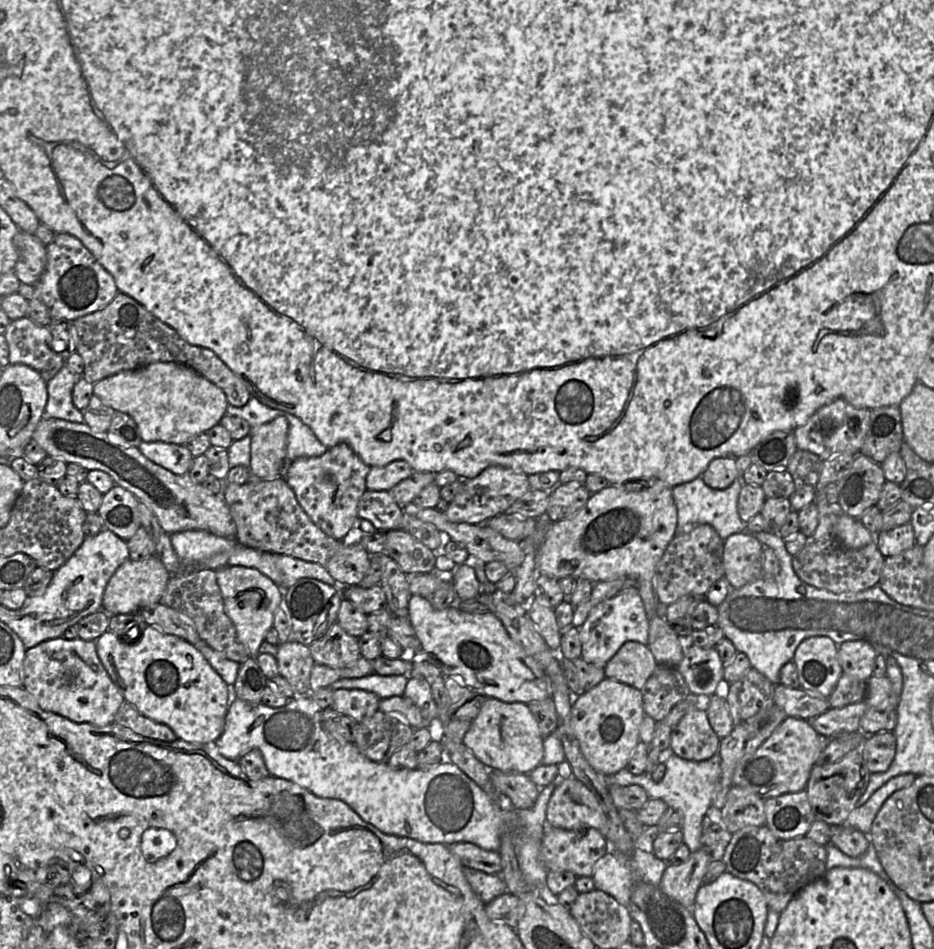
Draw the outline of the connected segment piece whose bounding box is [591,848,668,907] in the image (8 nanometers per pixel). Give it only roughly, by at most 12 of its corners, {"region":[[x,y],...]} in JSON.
{"region":[[635,848],[609,850],[591,877],[627,907],[636,882],[658,886],[667,862]]}

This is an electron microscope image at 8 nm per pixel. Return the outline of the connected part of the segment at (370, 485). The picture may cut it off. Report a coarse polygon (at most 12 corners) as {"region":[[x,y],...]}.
{"region":[[404,460],[372,466],[366,488],[389,491],[414,473]]}

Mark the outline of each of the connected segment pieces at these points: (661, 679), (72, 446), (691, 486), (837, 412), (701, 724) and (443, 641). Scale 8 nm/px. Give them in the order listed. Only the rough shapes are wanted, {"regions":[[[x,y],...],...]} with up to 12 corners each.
{"regions":[[[658,666],[641,689],[644,716],[664,720],[690,694],[679,671]],[[43,417],[32,440],[102,470],[168,534],[236,540],[222,494],[86,423]],[[701,477],[673,487],[675,536],[699,524],[725,541],[746,531],[741,477],[723,490]],[[843,399],[793,430],[797,449],[827,460],[860,453],[871,409]],[[704,708],[673,728],[670,750],[704,761],[720,741]],[[412,595],[423,658],[475,694],[550,697],[541,665],[492,612]]]}

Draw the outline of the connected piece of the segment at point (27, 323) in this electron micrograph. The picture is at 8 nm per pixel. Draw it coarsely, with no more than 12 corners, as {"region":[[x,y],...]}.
{"region":[[27,316],[4,336],[9,363],[29,366],[45,382],[66,361],[50,348],[48,326]]}

